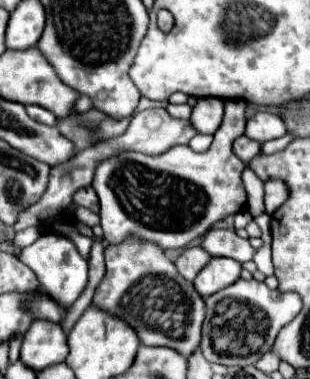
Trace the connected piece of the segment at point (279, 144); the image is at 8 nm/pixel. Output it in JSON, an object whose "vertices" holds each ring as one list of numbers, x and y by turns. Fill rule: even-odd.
{"vertices":[[286,132,284,136,280,136,280,138,276,138,276,140,270,140,270,142,262,144,262,152,272,154,272,152,278,152,278,150,284,150,292,140,294,140,294,134,292,134,292,132]]}

